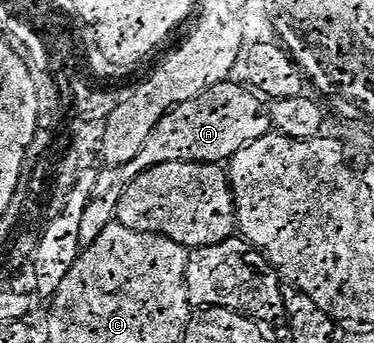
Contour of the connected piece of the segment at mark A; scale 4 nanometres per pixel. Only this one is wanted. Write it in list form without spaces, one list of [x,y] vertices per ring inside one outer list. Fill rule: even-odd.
[[[229,79],[223,84],[208,88],[200,96],[169,110],[146,139],[137,157],[132,162],[115,166],[111,170],[113,183],[117,187],[123,187],[133,177],[167,161],[224,163],[239,149],[245,149],[250,143],[273,132],[272,114],[263,105],[265,102],[247,84],[235,85],[234,81]]]

